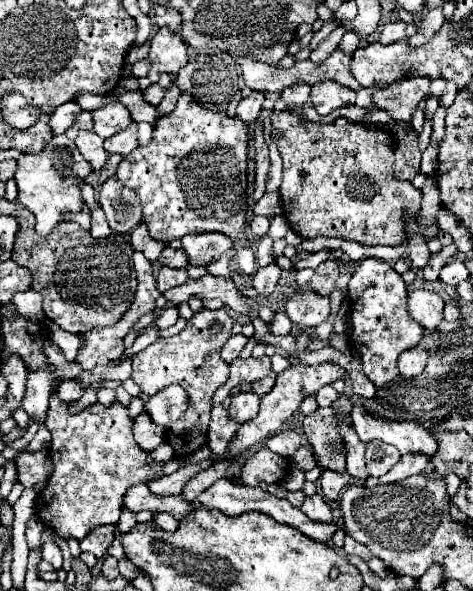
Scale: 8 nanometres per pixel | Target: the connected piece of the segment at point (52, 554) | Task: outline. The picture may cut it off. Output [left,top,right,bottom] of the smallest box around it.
[41,529,61,569]

